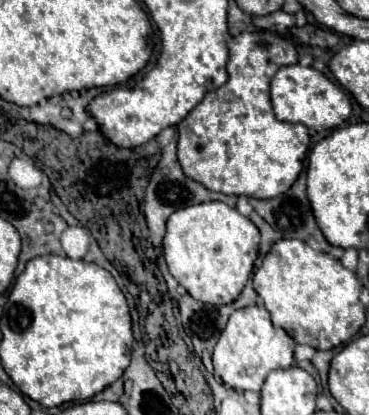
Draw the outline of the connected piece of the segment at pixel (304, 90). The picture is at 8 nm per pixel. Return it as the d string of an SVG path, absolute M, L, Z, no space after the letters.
M298 63L282 67L274 75L270 91L272 91L272 105L276 117L288 123L302 123L308 129L316 129L316 131L334 129L340 123L344 123L352 113L350 95L340 85L332 83L324 73L312 67L302 67Z

